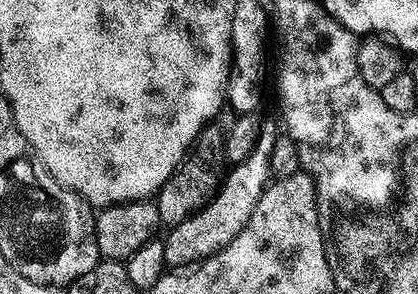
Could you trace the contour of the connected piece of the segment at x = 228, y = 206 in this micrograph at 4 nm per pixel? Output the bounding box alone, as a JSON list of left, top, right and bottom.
[164,124,278,268]

